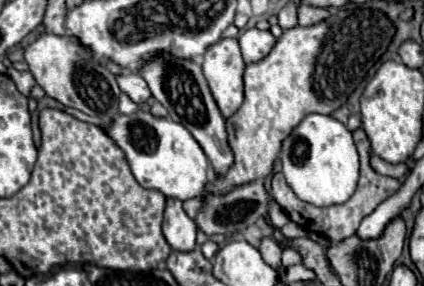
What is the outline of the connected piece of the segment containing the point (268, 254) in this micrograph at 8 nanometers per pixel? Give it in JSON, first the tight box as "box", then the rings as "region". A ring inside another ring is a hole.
{"box":[260,239,282,269],"region":[[[264,239],[262,245],[260,245],[260,253],[262,253],[262,259],[264,259],[272,269],[278,269],[278,267],[282,265],[282,261],[280,261],[282,249],[280,249],[280,245],[278,245],[276,241]]]}

